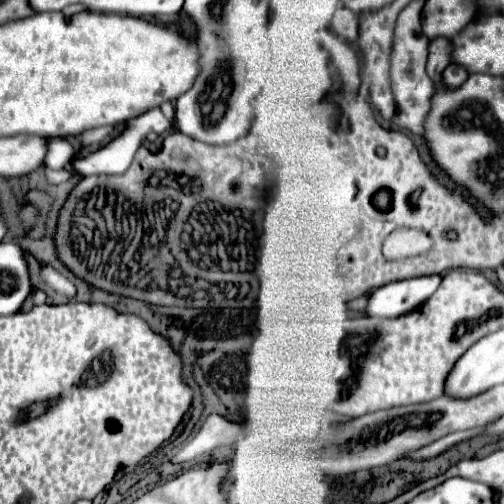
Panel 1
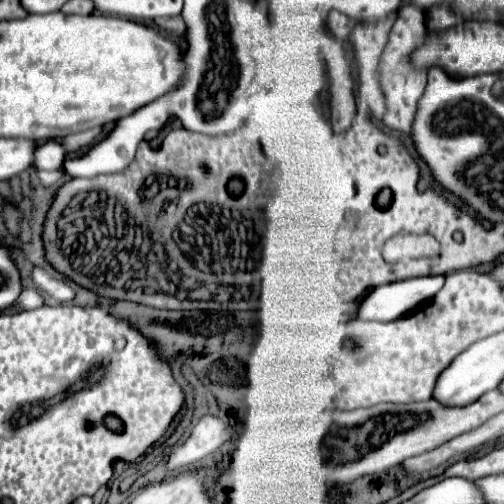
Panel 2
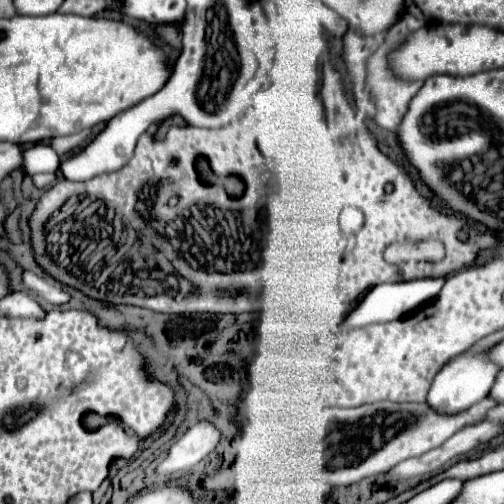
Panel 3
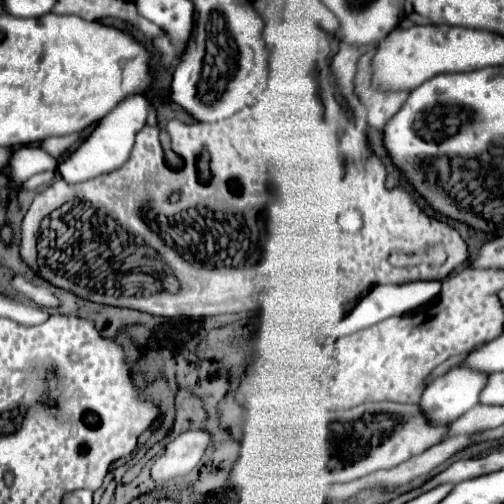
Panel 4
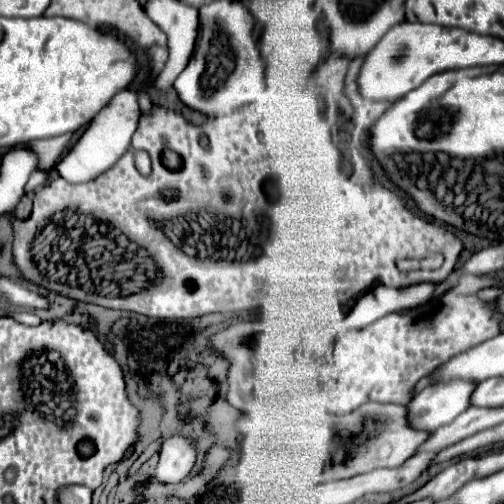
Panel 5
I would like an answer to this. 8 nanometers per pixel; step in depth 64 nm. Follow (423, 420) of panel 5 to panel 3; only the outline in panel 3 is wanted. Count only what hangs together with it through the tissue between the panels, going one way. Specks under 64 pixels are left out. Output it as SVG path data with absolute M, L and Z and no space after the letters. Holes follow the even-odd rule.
M488 342L486 346L472 348L464 354L460 354L460 356L456 356L452 362L448 362L436 374L426 402L432 404L438 412L460 412L460 410L470 408L472 404L480 402L484 396L488 396L488 392L494 386L494 380L496 380L498 372L502 370L496 362L490 360L490 350L494 348L494 344L496 342Z

